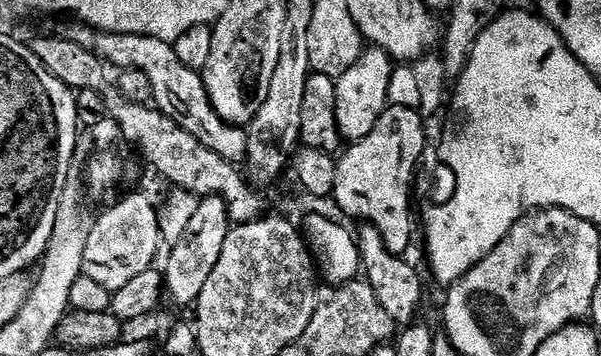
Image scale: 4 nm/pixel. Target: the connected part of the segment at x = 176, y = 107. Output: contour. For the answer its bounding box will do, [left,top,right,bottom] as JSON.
[56,22,247,165]

